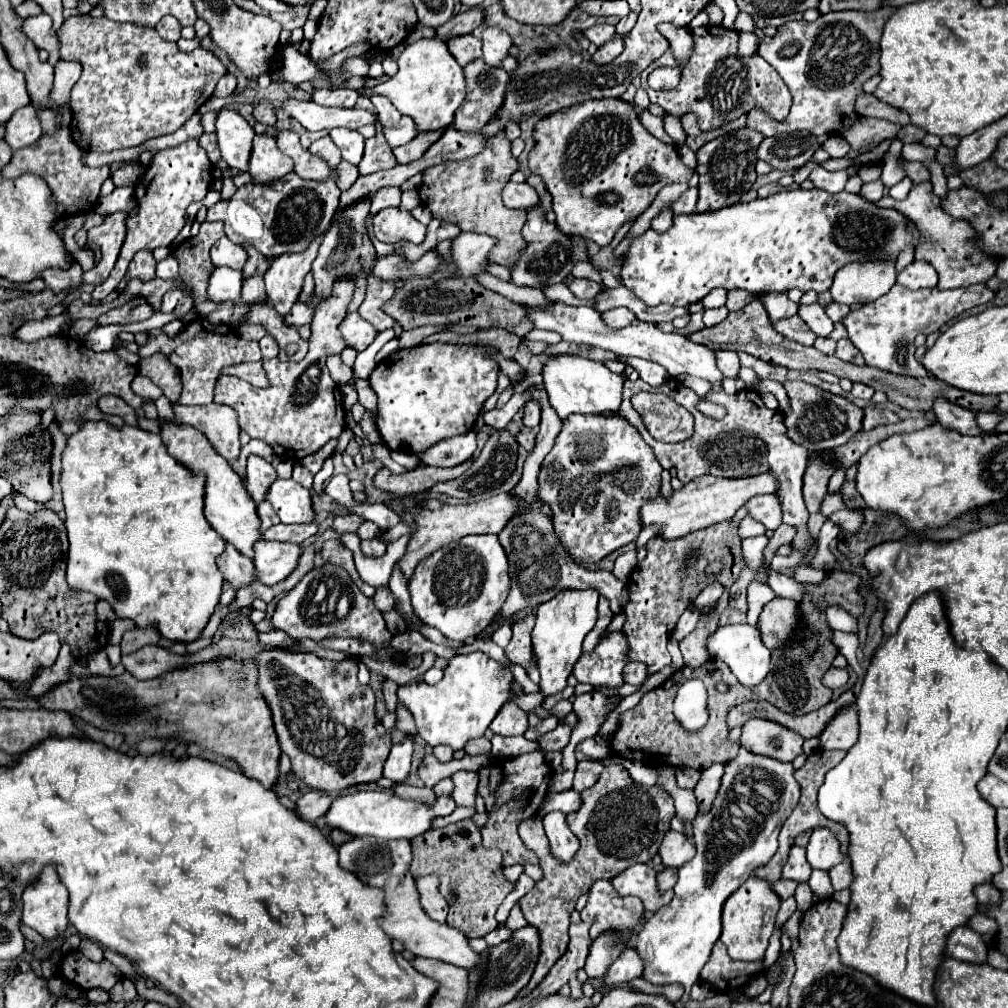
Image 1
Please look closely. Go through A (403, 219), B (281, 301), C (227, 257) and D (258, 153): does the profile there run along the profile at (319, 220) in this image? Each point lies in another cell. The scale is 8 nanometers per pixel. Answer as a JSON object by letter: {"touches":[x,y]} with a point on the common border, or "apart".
{"A":"apart","B":{"touches":[298,252]},"C":{"touches":[234,242]},"D":{"touches":[274,181]}}

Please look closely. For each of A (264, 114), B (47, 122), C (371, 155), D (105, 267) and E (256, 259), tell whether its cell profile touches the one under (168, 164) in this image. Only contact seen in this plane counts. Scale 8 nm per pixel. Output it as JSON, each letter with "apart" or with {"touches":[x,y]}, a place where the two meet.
{"A":"apart","B":"apart","C":"apart","D":{"touches":[118,253]},"E":"apart"}

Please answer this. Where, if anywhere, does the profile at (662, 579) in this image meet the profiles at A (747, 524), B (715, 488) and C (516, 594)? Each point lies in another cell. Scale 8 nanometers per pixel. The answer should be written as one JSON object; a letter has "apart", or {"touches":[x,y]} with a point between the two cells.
{"A":{"touches":[737,533]},"B":{"touches":[692,531]},"C":{"touches":[628,598]}}

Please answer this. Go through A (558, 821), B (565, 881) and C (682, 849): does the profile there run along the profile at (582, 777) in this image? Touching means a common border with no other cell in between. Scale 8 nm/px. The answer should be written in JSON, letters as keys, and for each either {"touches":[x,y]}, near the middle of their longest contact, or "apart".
{"A":"apart","B":{"touches":[596,781]},"C":"apart"}

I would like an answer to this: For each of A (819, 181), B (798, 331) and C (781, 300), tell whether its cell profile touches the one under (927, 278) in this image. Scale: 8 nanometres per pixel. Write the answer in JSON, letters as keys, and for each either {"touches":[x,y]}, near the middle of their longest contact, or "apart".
{"A":"apart","B":"apart","C":"apart"}

